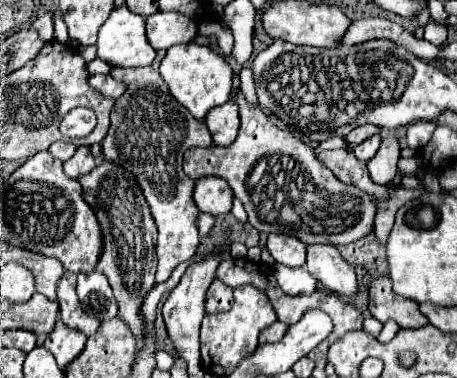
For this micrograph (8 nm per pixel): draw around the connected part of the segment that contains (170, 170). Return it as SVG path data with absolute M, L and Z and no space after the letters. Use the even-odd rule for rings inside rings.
M157 50L153 64L145 68L111 68L111 76L127 84L127 92L115 102L111 112L111 128L103 140L103 156L119 162L135 174L151 206L159 228L159 240L155 246L159 258L157 282L165 282L181 262L195 256L199 246L199 232L195 224L199 208L193 202L195 180L183 172L183 154L191 146L213 144L205 122L195 120L189 110L169 94L169 88L159 74L163 56L165 50Z

